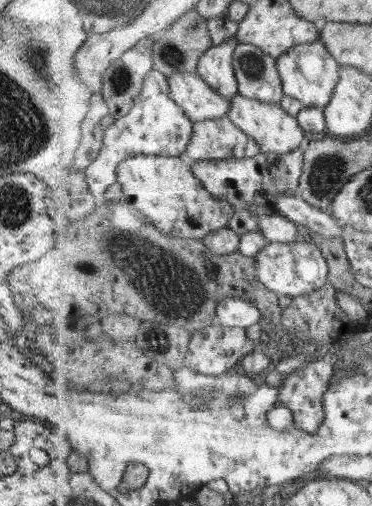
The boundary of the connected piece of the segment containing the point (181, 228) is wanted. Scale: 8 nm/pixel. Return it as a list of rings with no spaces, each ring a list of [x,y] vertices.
[[[139,154],[124,159],[117,170],[122,201],[132,203],[156,225],[156,229],[174,238],[204,239],[227,228],[235,213],[228,201],[217,199],[194,174],[186,156],[154,156]]]

